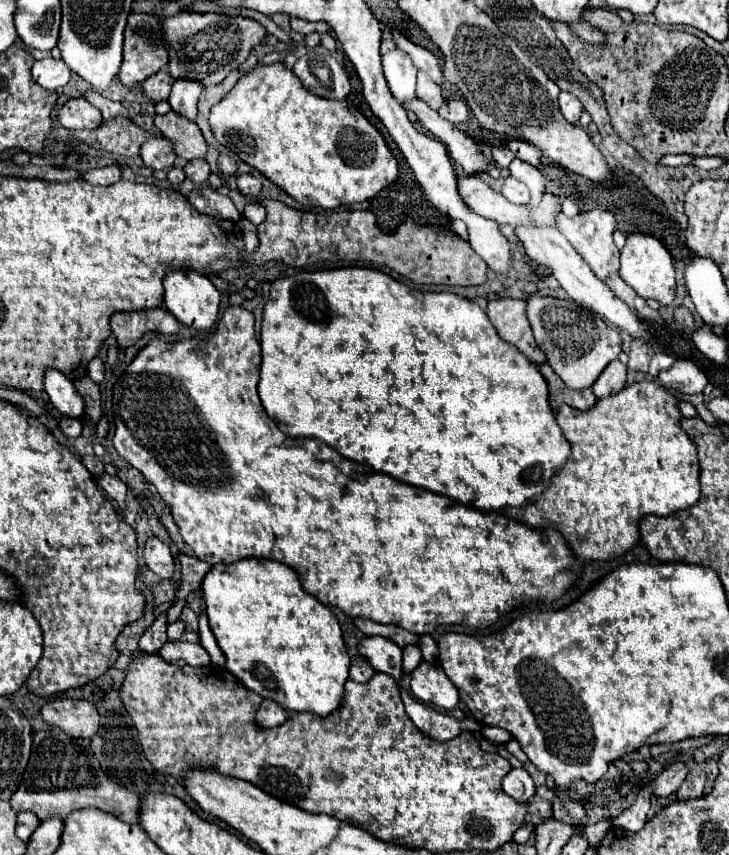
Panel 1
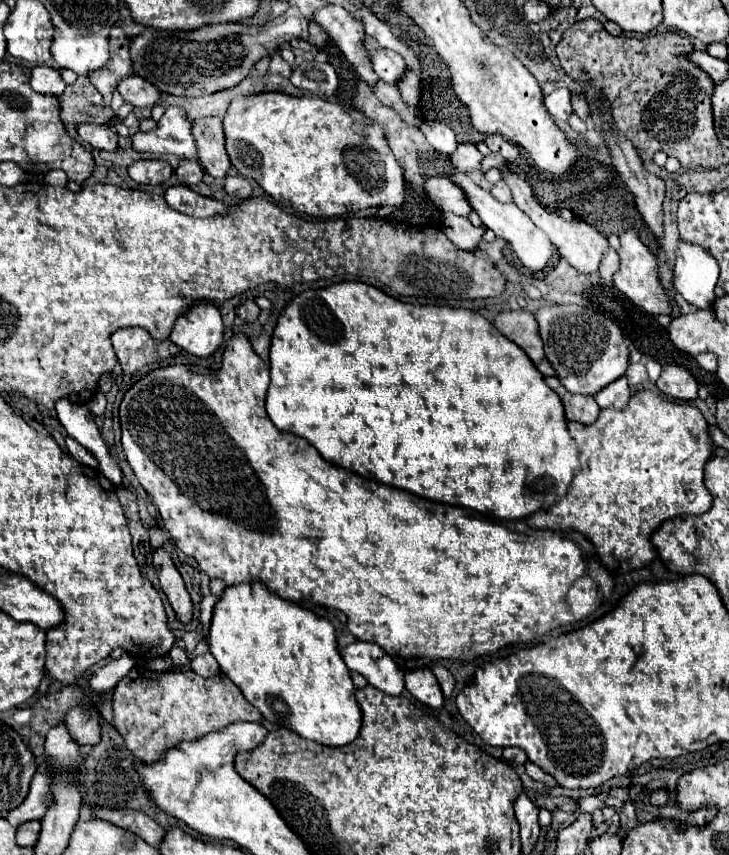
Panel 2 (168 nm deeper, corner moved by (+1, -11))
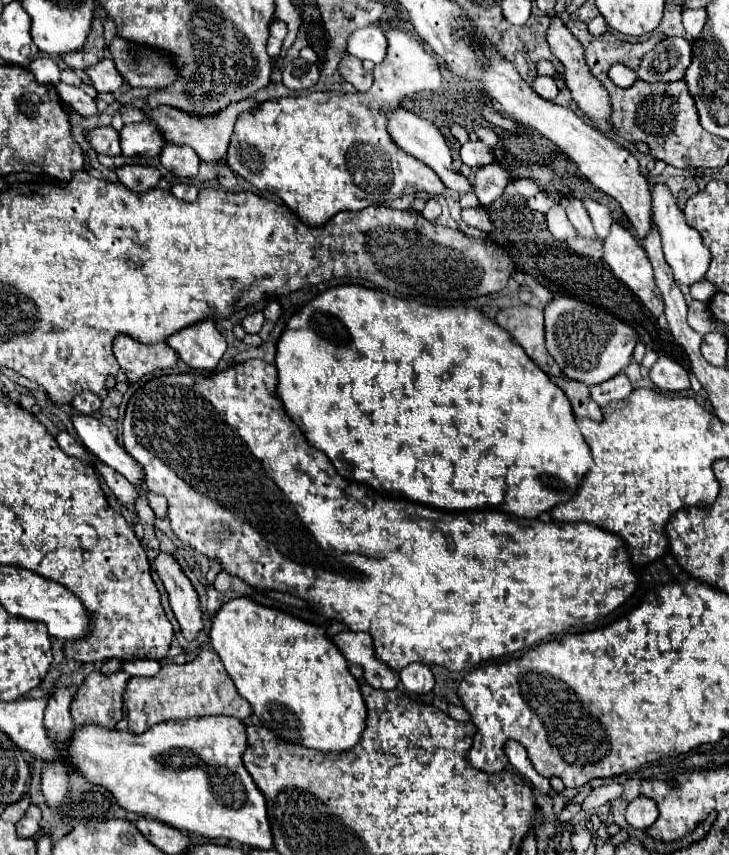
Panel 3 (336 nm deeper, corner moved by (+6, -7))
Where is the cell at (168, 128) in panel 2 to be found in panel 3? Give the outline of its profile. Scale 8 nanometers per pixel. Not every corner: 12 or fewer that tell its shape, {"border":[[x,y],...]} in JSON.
{"border":[[152,122],[120,130],[124,156],[154,158],[164,138]]}

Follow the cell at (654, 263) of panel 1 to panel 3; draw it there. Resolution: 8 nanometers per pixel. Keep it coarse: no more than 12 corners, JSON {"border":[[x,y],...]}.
{"border":[[620,224],[604,238],[612,272],[658,318],[662,294],[640,242]]}

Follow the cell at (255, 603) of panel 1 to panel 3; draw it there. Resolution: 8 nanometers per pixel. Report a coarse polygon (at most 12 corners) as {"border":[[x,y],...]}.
{"border":[[248,598],[210,640],[284,742],[350,750],[366,704],[322,626]]}

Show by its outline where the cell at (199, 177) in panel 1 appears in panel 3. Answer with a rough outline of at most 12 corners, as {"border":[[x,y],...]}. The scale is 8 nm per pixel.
{"border":[[164,144],[160,164],[194,178],[200,158],[190,146]]}

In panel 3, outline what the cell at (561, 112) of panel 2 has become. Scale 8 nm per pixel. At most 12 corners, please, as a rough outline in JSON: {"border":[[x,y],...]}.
{"border":[[536,74],[532,90],[544,100],[554,100],[558,86],[550,76]]}

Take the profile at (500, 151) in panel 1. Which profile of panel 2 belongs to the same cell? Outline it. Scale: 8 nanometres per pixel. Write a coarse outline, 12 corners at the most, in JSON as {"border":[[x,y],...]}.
{"border":[[497,153],[485,156],[481,163],[484,174],[495,166],[505,164],[506,160]]}

